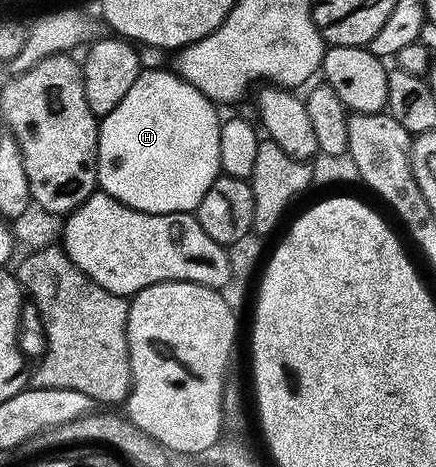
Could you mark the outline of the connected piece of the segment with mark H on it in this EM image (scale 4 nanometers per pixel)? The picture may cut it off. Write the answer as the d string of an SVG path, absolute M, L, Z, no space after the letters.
M141 70L140 76L130 85L126 97L114 105L110 114L99 120L98 161L96 178L99 190L105 191L120 203L146 213L195 212L196 206L206 197L206 189L222 173L218 137L221 116L216 116L217 104L208 99L194 85L168 71Z

